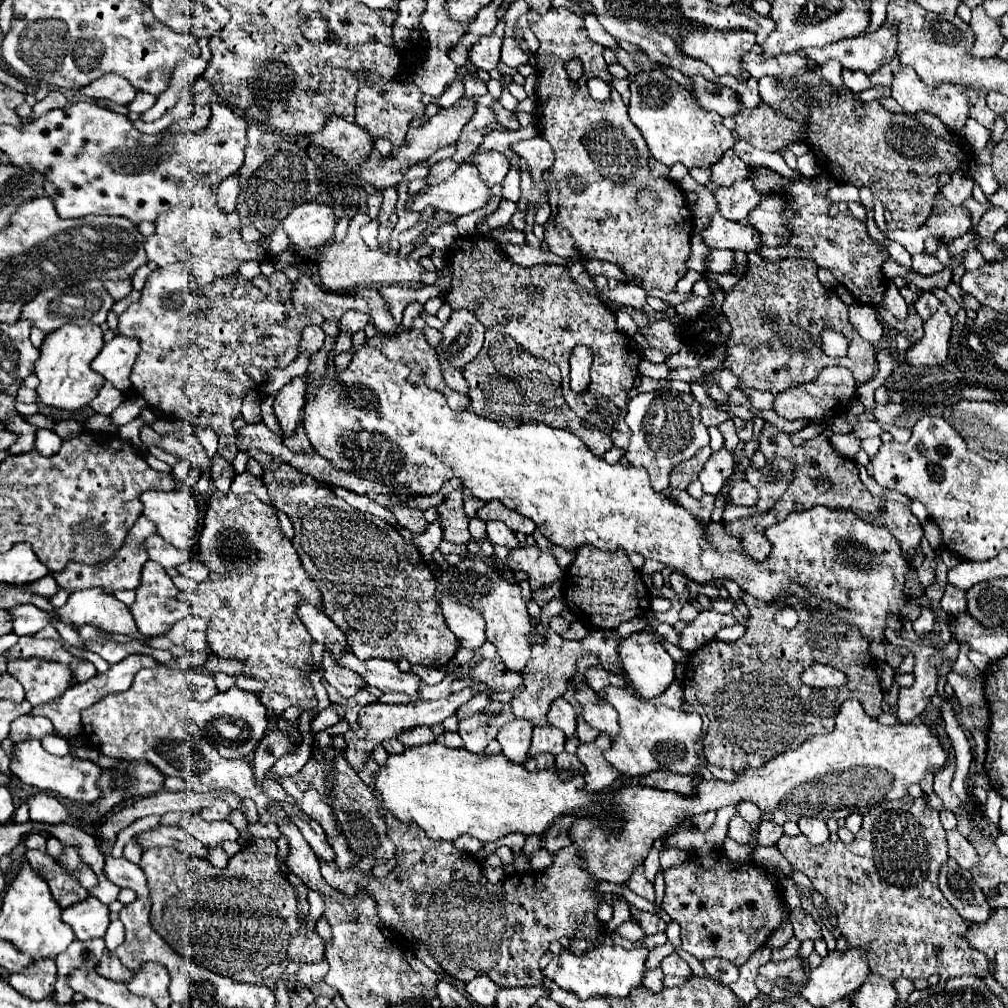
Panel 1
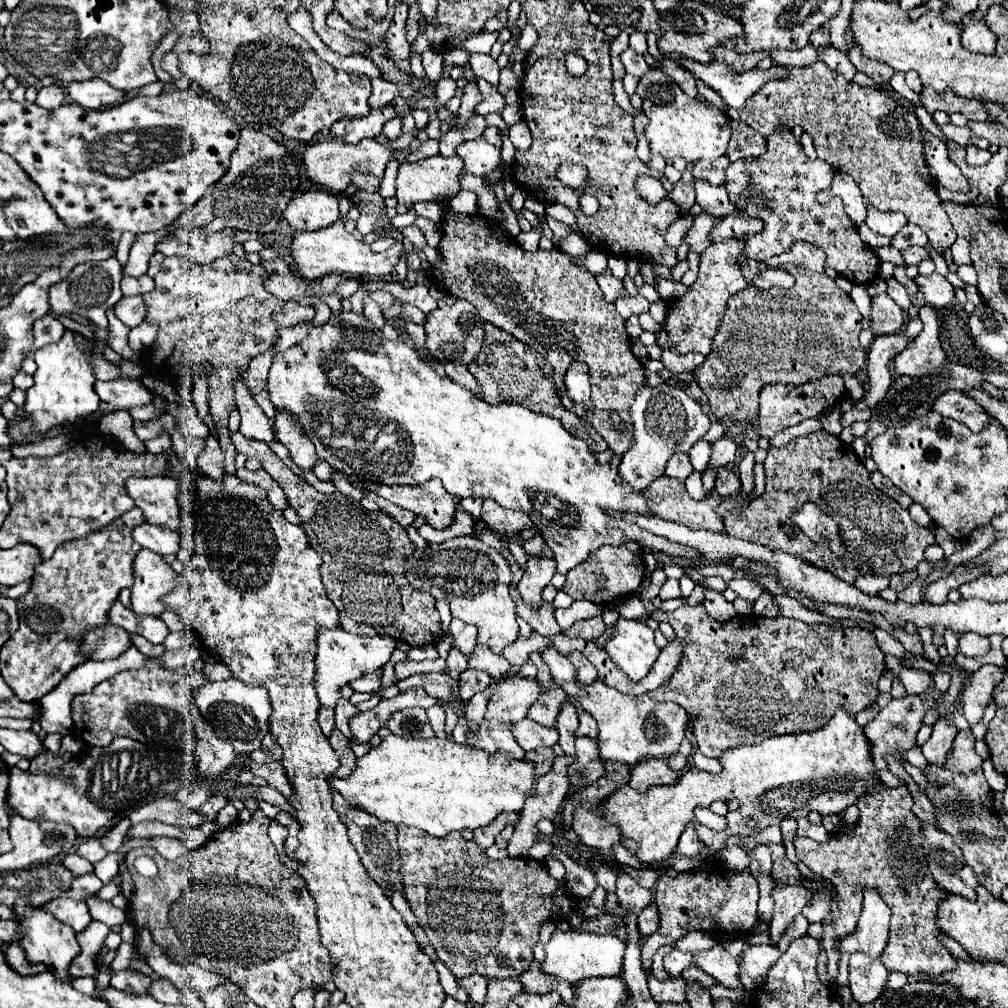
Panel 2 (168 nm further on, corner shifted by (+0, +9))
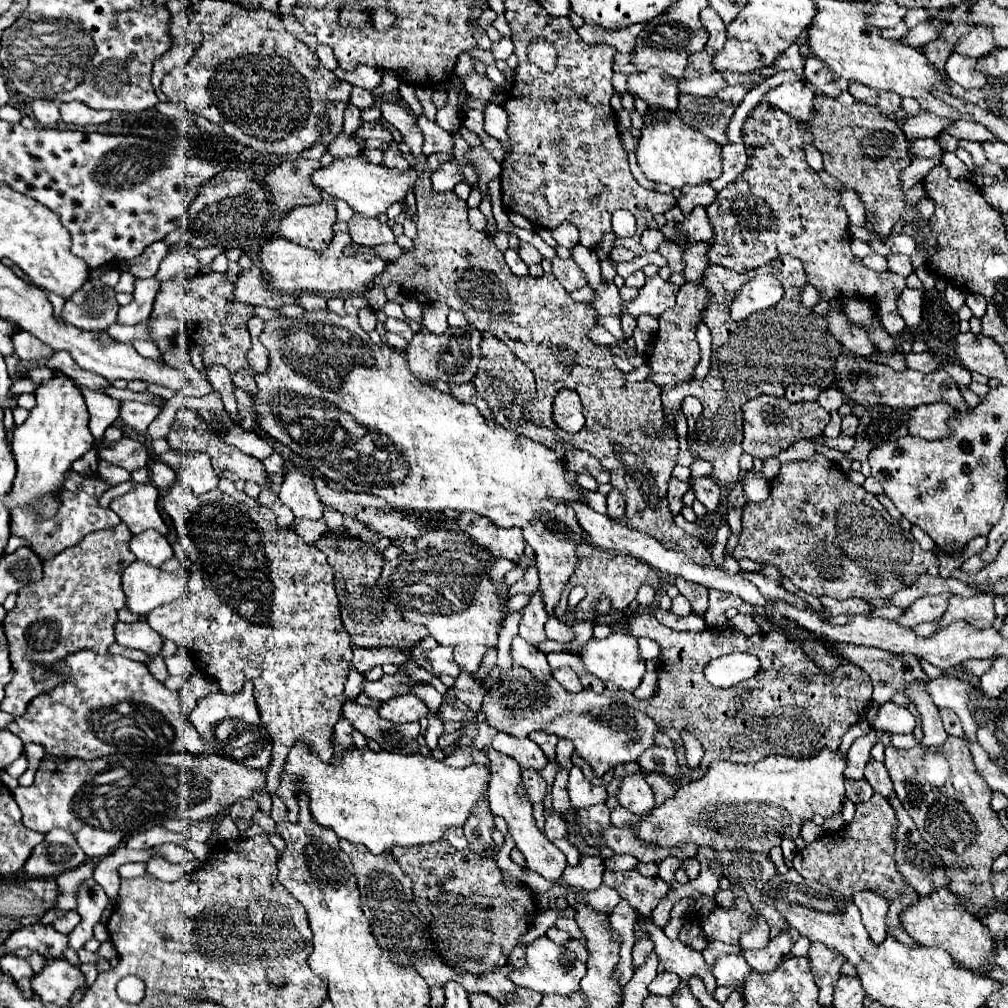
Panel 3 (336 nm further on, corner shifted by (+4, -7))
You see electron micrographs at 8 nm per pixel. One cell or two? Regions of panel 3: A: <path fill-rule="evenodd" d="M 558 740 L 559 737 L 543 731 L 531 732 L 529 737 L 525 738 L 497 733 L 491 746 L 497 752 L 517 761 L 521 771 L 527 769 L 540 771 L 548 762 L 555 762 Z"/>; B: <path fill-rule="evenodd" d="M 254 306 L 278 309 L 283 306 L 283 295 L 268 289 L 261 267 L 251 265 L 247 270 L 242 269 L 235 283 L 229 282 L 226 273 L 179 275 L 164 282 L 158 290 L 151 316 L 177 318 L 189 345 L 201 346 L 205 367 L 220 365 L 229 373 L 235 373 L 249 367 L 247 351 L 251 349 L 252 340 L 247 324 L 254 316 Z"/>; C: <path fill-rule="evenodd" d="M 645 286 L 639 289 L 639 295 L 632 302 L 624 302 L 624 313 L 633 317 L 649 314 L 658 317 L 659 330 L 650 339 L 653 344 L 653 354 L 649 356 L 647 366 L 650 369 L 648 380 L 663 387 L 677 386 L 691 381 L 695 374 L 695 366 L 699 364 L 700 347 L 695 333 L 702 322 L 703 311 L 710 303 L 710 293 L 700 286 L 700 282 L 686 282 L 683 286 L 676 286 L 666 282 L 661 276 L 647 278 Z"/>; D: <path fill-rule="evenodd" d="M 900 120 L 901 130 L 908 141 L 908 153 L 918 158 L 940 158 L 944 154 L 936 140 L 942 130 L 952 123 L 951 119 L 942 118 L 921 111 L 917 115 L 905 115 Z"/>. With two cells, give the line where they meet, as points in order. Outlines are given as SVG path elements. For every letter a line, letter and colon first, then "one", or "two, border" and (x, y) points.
A: two, border (529, 737), (540, 749), (549, 761)
B: two, border (234, 283), (232, 296), (237, 301), (249, 303), (253, 307)
C: two, border (679, 288), (675, 296), (675, 302), (658, 317)
D: two, border (935, 139), (933, 137), (923, 137), (908, 141)

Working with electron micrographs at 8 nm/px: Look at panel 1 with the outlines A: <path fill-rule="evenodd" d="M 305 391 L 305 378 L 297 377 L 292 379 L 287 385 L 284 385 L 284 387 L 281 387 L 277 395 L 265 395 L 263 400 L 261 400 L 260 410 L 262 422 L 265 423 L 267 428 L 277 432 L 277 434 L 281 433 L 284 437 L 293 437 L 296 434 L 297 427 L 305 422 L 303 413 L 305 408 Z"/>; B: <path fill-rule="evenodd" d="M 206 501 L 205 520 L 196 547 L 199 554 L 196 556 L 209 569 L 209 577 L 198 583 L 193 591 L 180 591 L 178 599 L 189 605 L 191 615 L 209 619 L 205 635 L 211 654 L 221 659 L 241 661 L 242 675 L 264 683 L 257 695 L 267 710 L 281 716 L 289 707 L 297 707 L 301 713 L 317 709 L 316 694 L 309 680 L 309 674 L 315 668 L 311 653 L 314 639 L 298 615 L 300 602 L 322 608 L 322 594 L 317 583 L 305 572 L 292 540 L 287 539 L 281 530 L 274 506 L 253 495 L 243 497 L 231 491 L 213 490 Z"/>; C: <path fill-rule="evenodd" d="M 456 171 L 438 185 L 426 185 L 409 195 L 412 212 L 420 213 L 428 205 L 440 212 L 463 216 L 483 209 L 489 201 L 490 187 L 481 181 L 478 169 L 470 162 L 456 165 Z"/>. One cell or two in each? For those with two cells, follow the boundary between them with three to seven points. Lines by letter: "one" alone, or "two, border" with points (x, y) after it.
A: two, border (274, 396), (271, 407), (281, 432)
B: one
C: one

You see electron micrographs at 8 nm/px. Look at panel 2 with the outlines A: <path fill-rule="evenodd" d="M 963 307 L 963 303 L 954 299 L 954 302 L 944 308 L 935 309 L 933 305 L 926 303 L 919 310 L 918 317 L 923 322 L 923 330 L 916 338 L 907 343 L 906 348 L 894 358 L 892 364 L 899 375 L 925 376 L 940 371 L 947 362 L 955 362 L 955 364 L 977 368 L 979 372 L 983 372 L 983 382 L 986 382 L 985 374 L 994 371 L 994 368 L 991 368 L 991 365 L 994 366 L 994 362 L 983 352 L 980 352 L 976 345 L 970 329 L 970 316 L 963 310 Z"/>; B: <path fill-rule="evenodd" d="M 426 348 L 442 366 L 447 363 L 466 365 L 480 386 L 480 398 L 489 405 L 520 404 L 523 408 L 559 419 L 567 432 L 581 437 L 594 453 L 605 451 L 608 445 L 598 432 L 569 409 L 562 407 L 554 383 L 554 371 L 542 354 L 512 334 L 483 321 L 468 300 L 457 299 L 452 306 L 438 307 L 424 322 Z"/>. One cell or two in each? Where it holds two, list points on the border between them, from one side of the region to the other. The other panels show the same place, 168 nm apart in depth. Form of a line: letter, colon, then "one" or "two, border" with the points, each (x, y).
A: two, border (937, 309), (939, 338), (947, 361)
B: two, border (484, 321), (482, 324), (484, 332), (483, 343), (476, 357), (466, 365)

